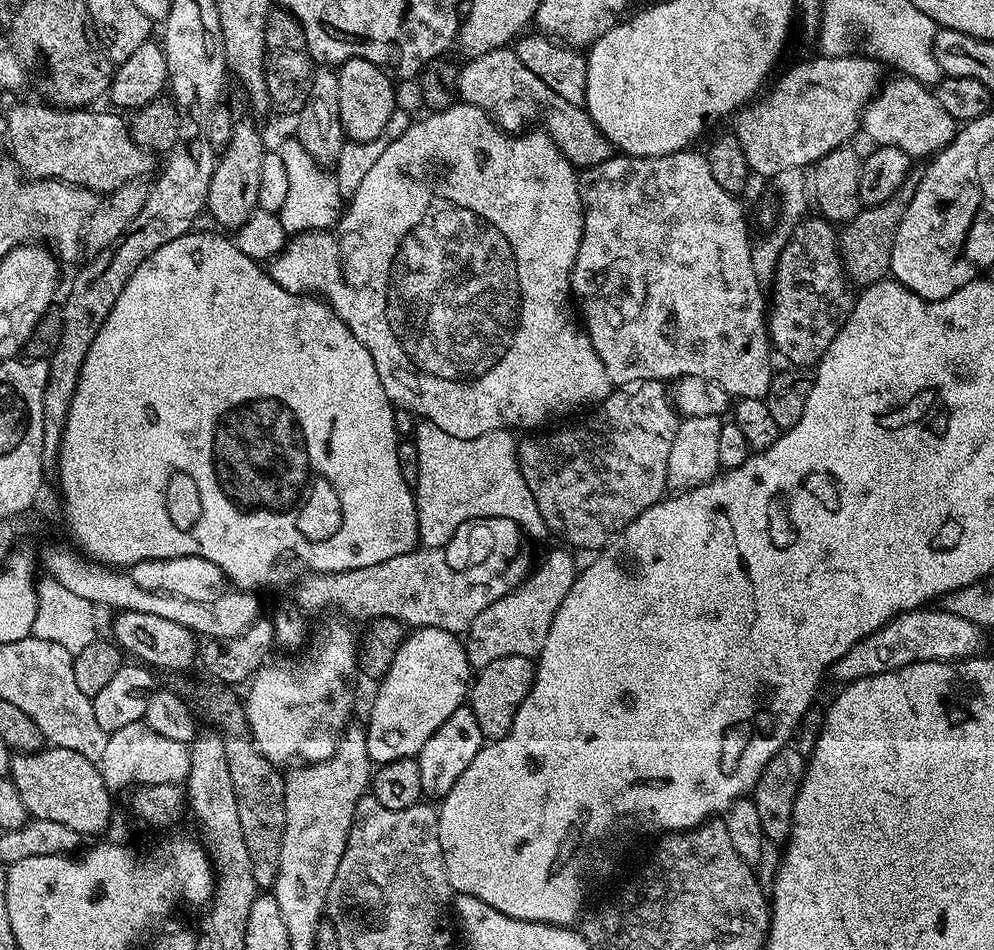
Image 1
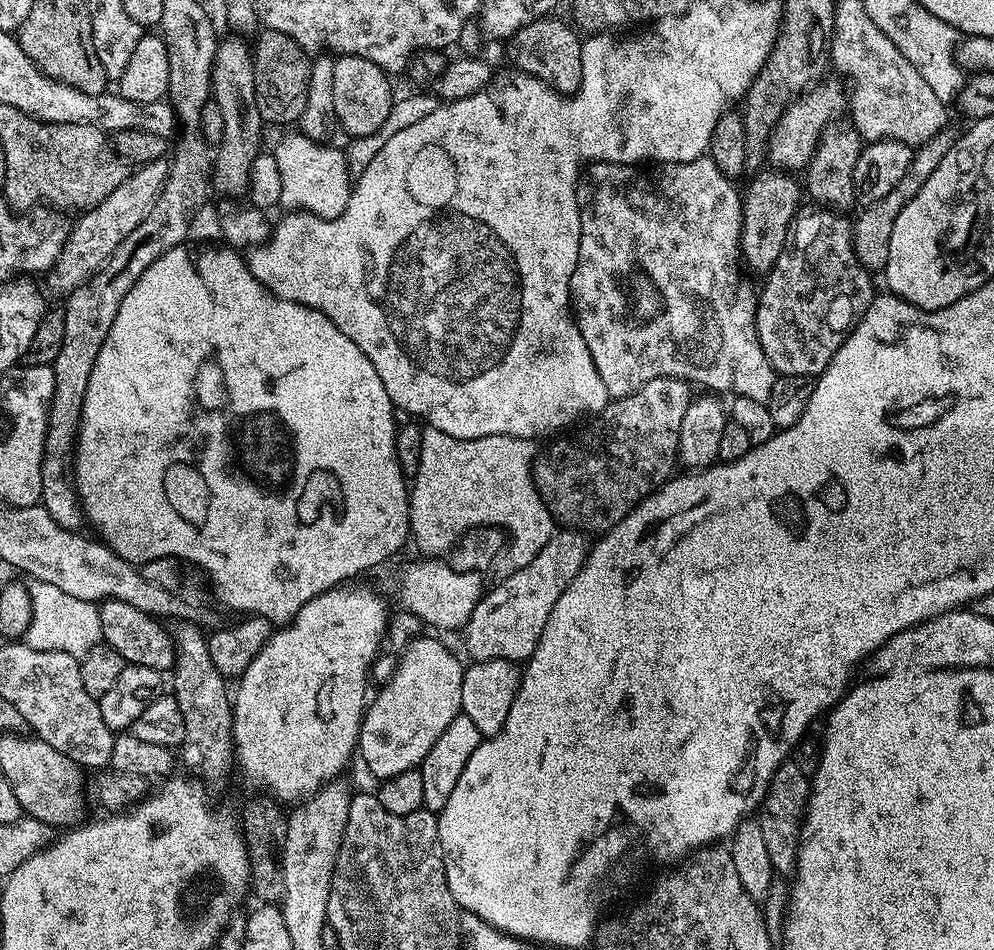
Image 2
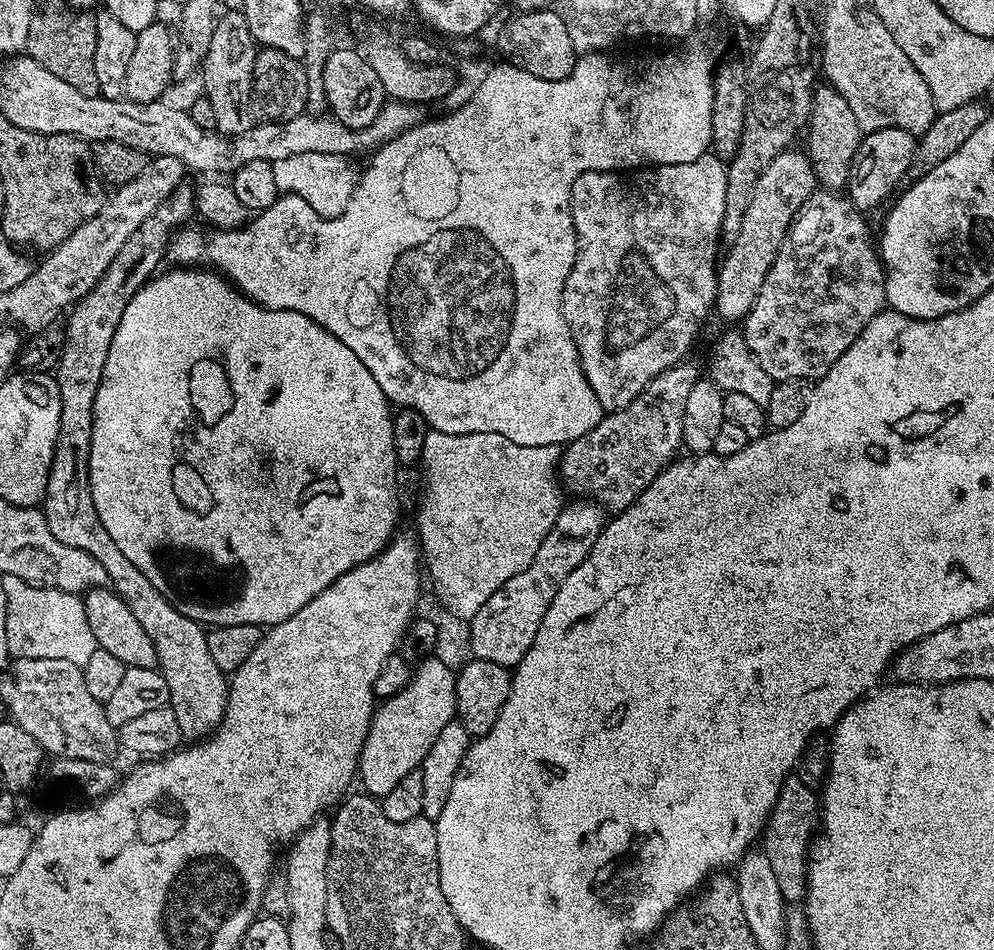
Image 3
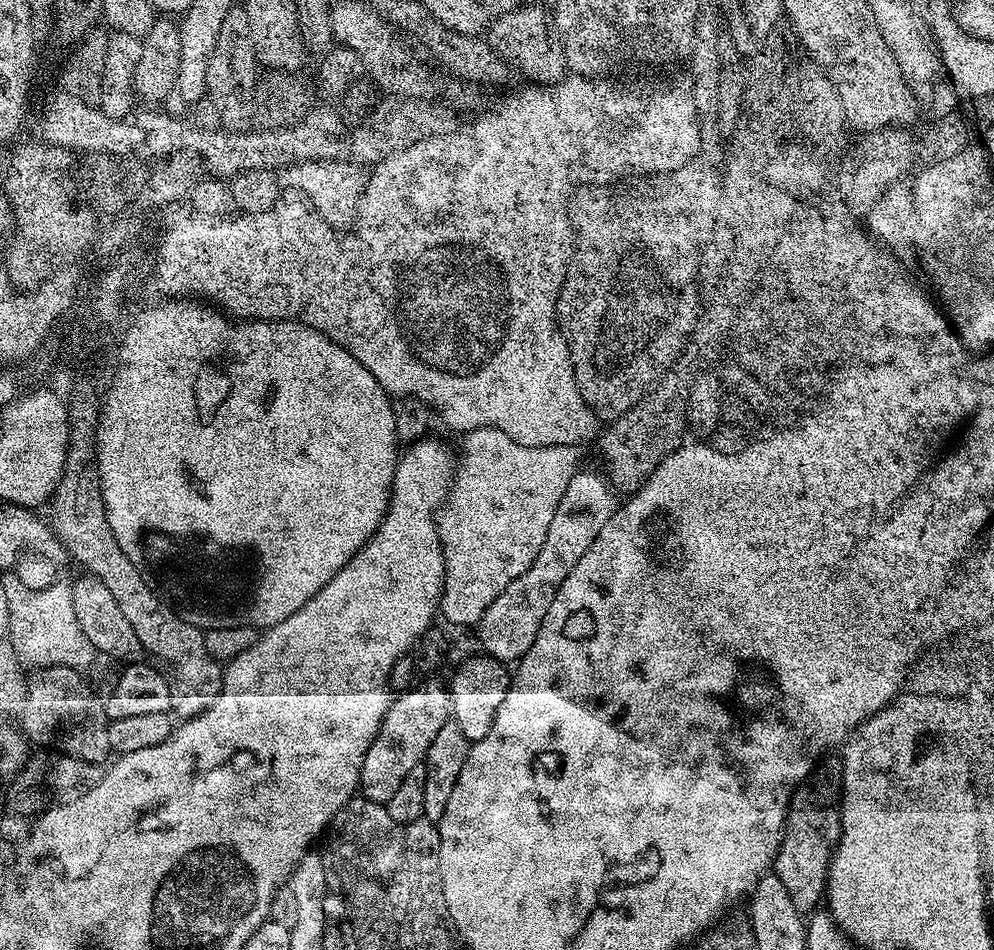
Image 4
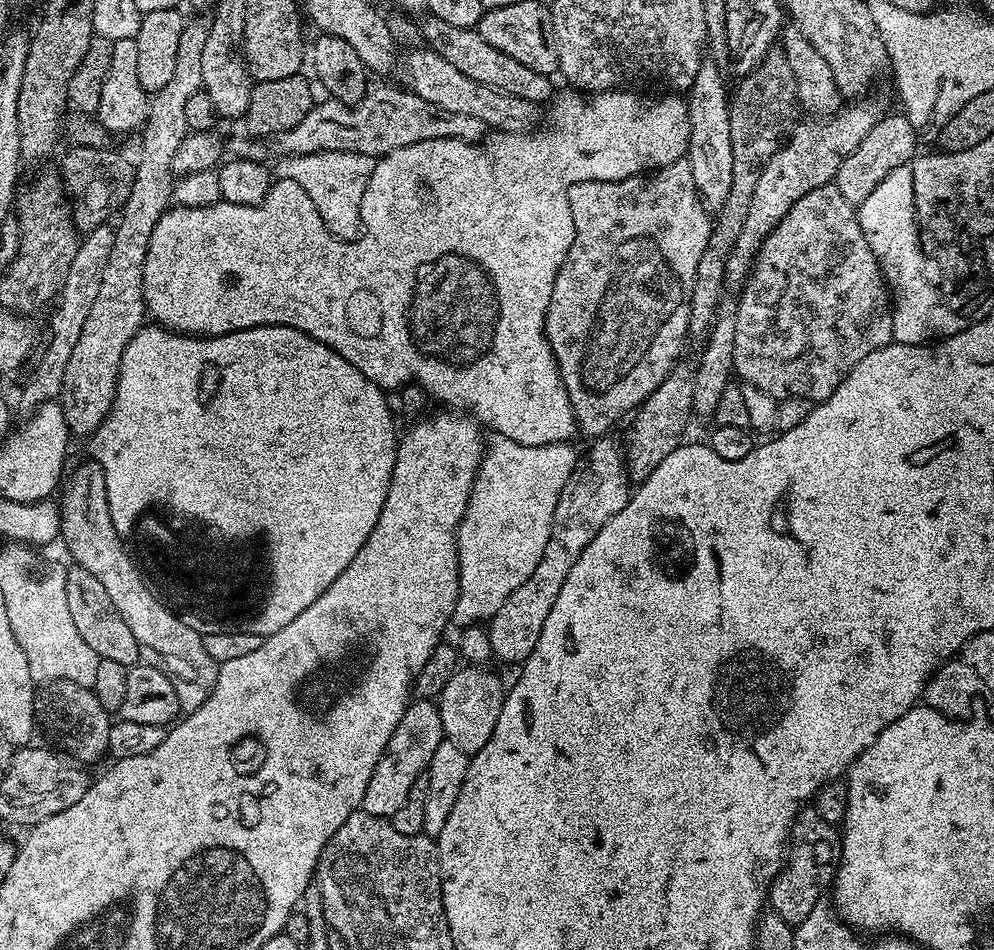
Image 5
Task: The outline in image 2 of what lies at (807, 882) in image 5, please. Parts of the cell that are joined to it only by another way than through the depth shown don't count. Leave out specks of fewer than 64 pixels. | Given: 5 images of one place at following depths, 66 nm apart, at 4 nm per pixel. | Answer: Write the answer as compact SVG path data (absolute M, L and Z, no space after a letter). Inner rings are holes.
M789 758L782 766L778 766L778 770L774 770L774 778L770 778L770 786L766 790L762 811L758 816L766 841L766 851L770 853L773 873L784 878L791 877L796 870L800 827L804 824L804 809L808 807L810 791L809 776L794 761L795 759Z

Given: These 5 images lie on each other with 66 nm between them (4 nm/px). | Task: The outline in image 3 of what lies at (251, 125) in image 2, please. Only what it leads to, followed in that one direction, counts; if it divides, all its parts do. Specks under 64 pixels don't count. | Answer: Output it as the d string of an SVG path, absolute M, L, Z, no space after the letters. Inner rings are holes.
M225 11L214 26L214 38L210 38L210 50L202 65L204 88L202 95L210 100L214 110L215 131L231 138L240 136L255 128L258 121L252 105L252 87L254 86L254 62L258 45L250 34L243 11Z

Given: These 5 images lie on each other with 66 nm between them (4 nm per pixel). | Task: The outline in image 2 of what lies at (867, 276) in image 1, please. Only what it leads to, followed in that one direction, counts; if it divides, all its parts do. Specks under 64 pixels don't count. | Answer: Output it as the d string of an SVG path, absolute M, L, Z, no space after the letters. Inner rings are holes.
M946 126L938 134L934 134L934 138L930 138L930 142L919 145L913 151L910 166L906 170L906 174L902 174L898 186L894 186L894 190L890 190L890 194L886 194L886 198L871 201L857 216L854 216L852 245L862 266L869 272L879 273L888 264L890 234L894 234L894 222L898 222L898 214L902 214L902 210L910 202L910 198L914 198L914 194L918 194L918 190L922 190L922 186L926 186L926 178L930 178L930 174L934 174L934 170L938 170L942 158L946 158L946 154L950 154L950 150L954 150L957 139L958 132L955 132L952 126Z

